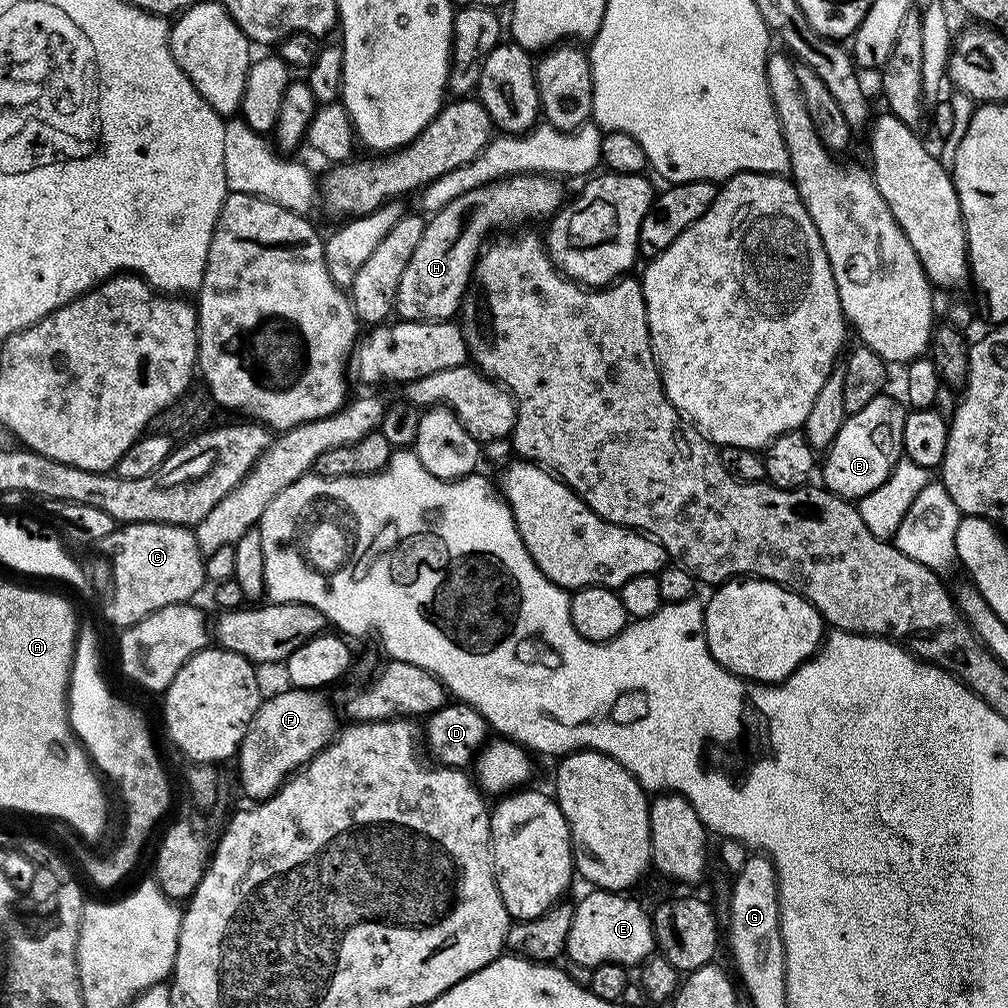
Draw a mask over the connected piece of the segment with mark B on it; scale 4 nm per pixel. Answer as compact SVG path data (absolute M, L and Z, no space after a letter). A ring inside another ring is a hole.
M881 394L874 398L874 402L862 406L862 410L849 414L842 430L838 430L834 442L826 449L828 457L822 460L823 487L843 496L845 500L859 502L872 490L877 490L878 486L886 482L902 457L902 426L906 408L903 403L900 405L894 397L888 395Z

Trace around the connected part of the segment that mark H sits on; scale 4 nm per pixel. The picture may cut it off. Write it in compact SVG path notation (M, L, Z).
M524 172L504 179L490 181L480 188L454 198L445 208L431 213L424 225L424 233L414 249L410 262L406 262L406 270L402 270L402 278L398 282L398 294L394 312L402 320L452 320L460 311L460 306L468 284L472 281L472 270L476 267L476 258L485 247L491 232L499 228L508 228L511 224L520 224L523 220L540 220L551 217L560 211L565 203L564 188L555 175L542 172Z

